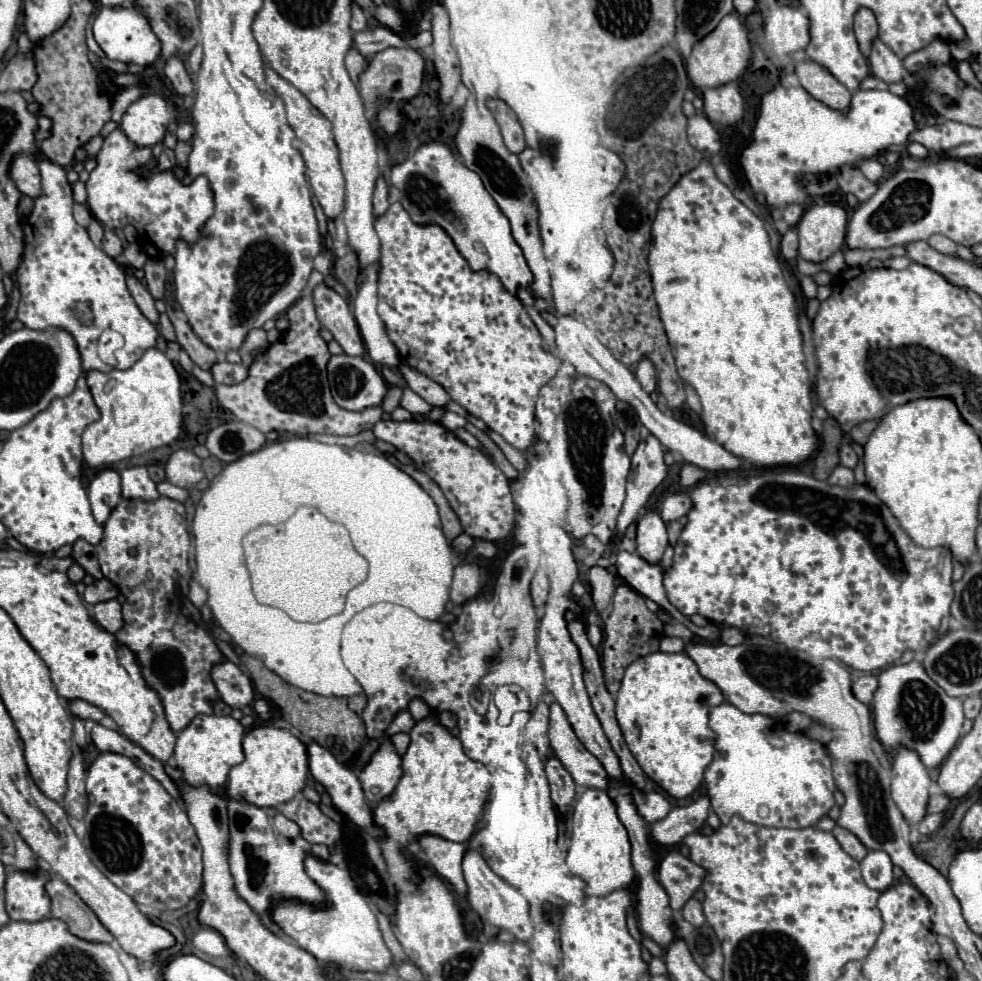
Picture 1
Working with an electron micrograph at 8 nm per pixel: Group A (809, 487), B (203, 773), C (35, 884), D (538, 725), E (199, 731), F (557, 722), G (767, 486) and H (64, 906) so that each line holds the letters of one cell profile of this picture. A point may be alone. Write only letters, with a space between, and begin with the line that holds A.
A G
B E
C
D
F
H

